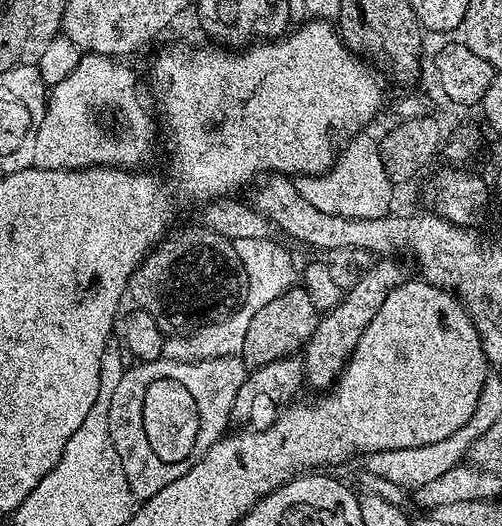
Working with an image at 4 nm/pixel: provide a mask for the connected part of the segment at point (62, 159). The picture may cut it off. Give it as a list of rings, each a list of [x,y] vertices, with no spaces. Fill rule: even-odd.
[[[60,35],[53,39],[53,43],[49,43],[49,48],[41,54],[38,68],[41,73],[41,78],[44,79],[46,86],[50,87],[47,95],[47,107],[44,111],[44,121],[40,125],[40,130],[37,131],[37,151],[34,152],[34,168],[36,169],[92,169],[95,165],[109,165],[112,167],[139,167],[143,160],[154,151],[155,145],[151,142],[151,129],[145,122],[139,121],[143,117],[143,105],[139,102],[139,93],[135,90],[135,73],[127,66],[128,62],[123,59],[116,59],[113,57],[106,57],[100,53],[83,53],[78,49],[72,41],[67,40],[66,37]],[[106,109],[112,109],[115,113],[120,113],[125,120],[128,121],[127,130],[123,133],[123,138],[106,137],[105,134],[99,133],[99,116],[102,115]]]

